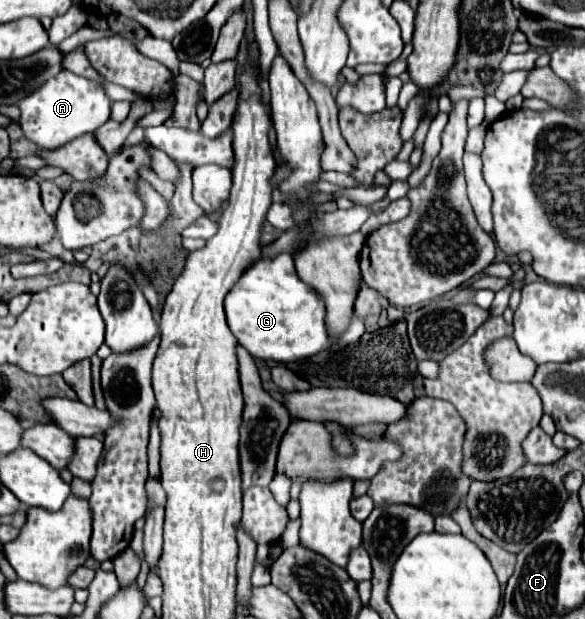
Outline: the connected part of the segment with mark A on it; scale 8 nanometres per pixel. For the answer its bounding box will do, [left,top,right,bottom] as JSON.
[17,70,111,150]

